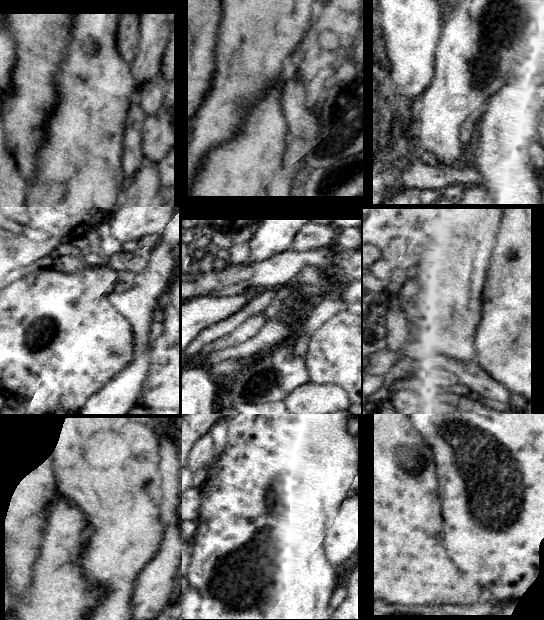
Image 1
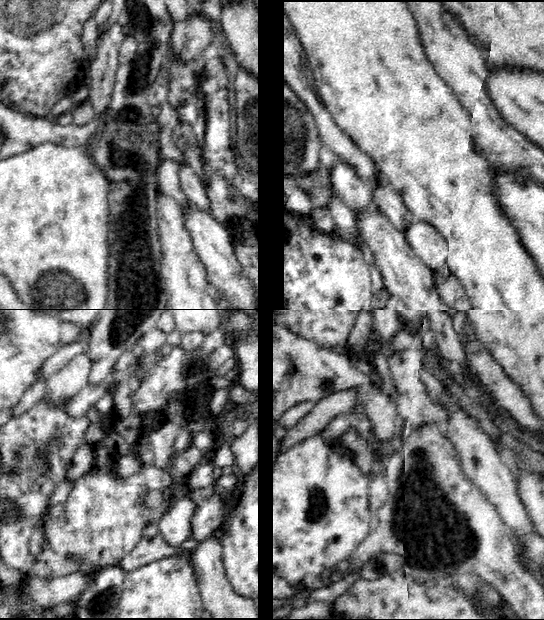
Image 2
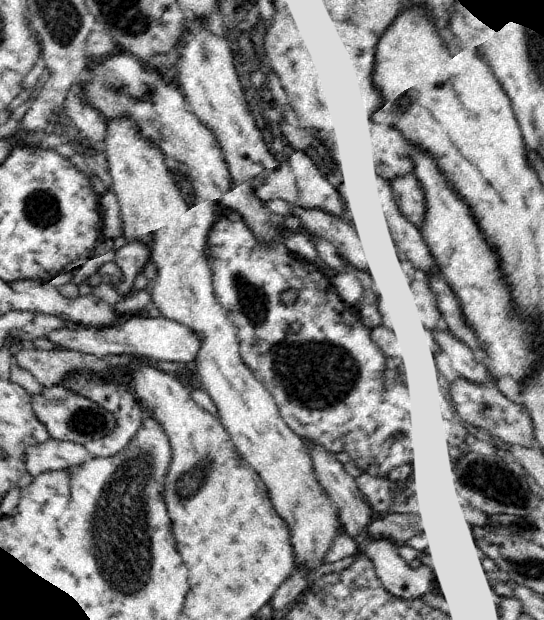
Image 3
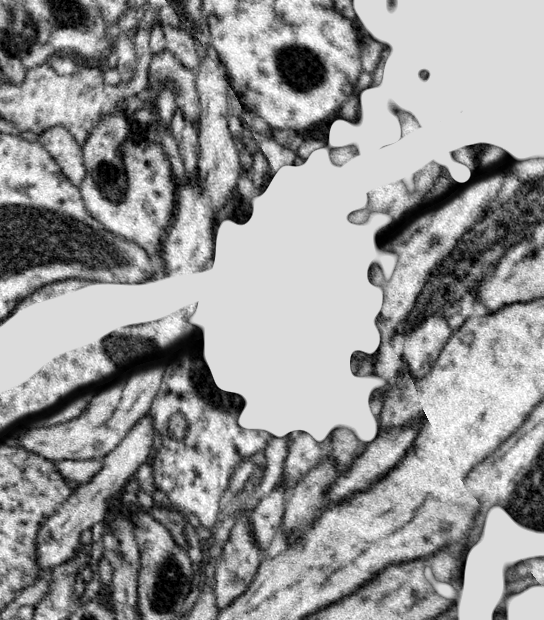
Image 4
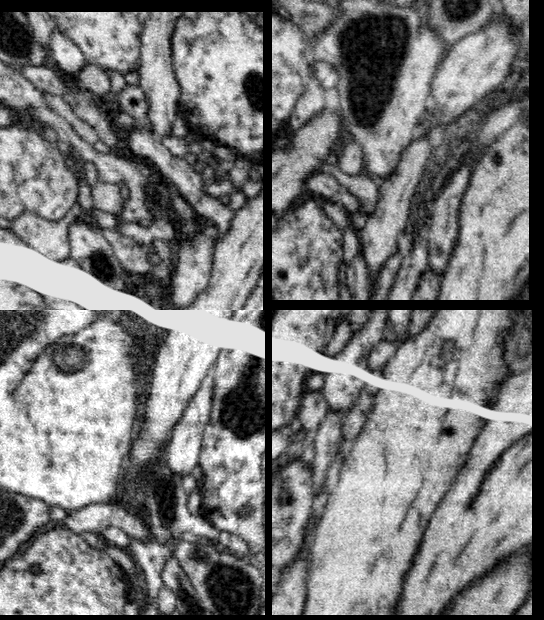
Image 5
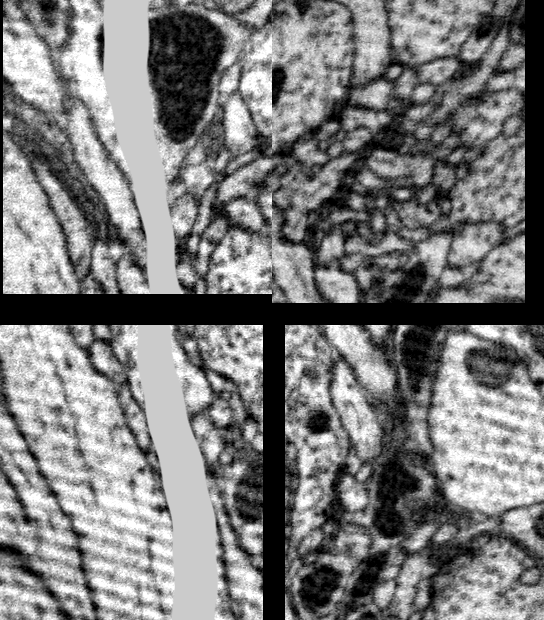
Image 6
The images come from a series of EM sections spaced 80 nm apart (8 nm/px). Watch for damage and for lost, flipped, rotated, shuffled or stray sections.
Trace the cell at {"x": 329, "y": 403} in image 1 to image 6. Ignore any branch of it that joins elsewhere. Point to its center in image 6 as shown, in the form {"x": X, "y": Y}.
{"x": 472, "y": 241}

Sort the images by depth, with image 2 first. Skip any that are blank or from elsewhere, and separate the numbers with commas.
2, 6, 5, 1, 3, 4

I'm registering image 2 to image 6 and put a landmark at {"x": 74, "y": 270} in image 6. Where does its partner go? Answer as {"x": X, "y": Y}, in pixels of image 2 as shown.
{"x": 460, "y": 310}

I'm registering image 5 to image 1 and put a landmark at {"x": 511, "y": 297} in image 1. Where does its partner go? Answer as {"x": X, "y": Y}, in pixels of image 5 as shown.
{"x": 101, "y": 421}

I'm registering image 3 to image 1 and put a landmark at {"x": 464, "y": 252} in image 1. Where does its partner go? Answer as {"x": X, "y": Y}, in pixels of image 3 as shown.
{"x": 273, "y": 443}

